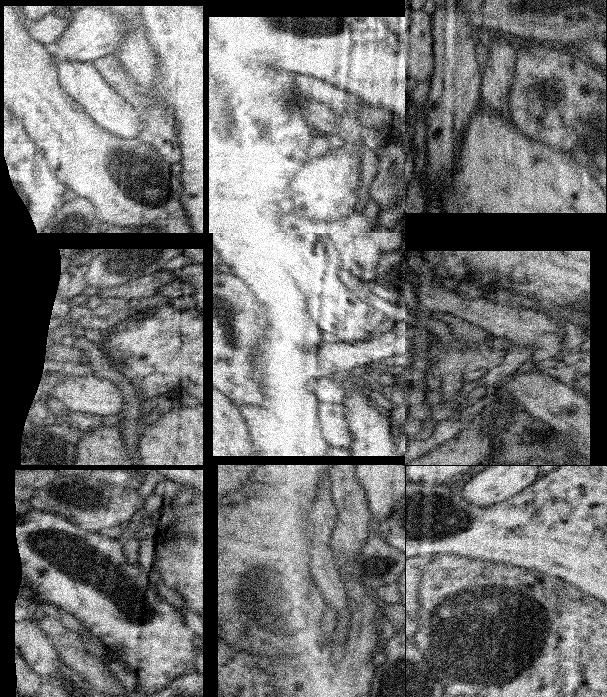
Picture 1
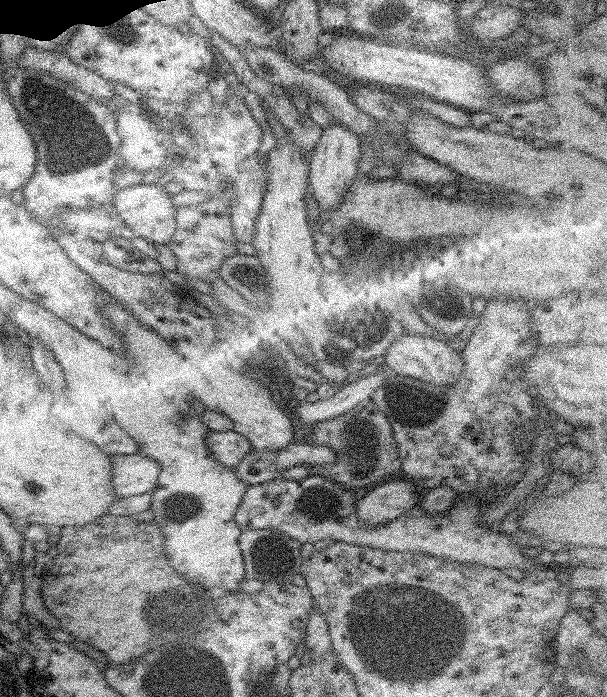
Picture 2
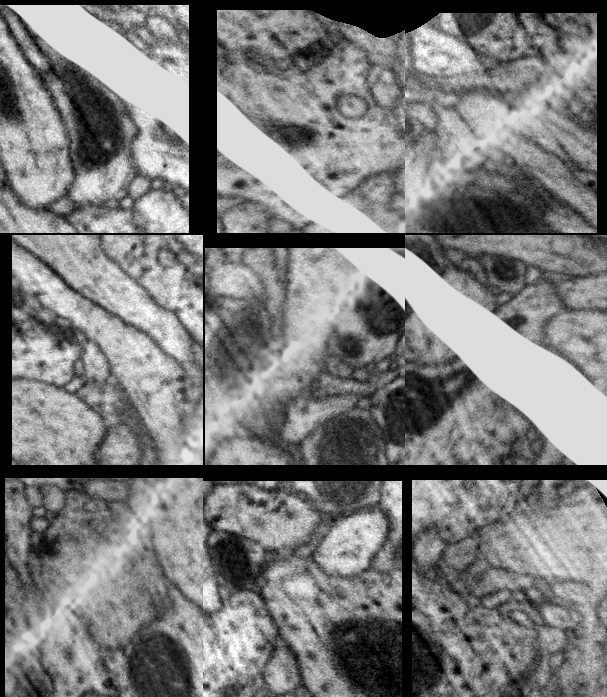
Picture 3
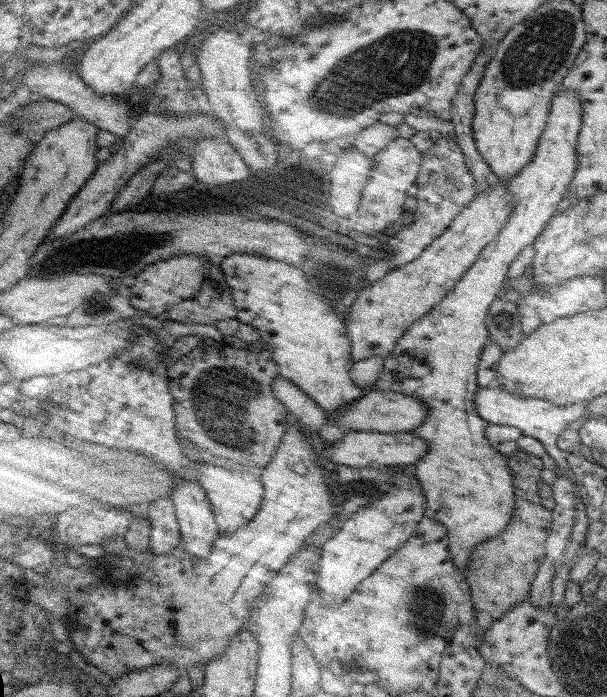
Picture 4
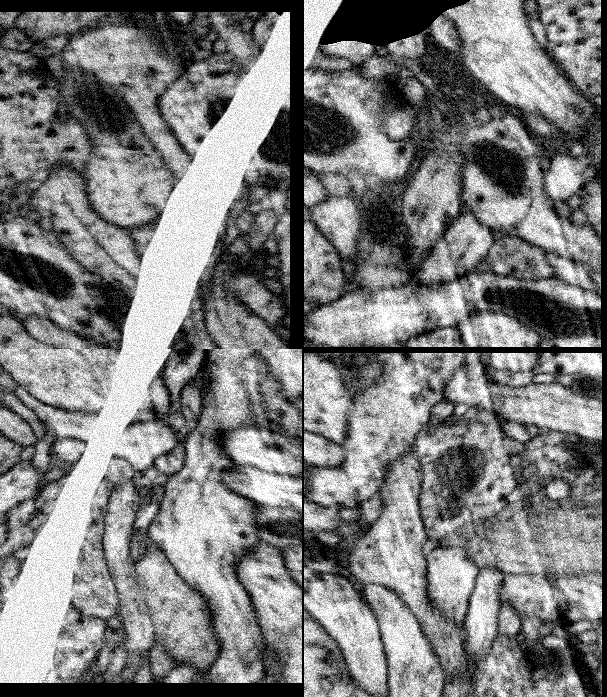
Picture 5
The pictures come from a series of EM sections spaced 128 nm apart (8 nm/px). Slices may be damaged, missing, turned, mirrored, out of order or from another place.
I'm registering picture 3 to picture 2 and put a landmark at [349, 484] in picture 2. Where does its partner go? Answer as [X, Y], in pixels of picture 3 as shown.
[333, 500]

